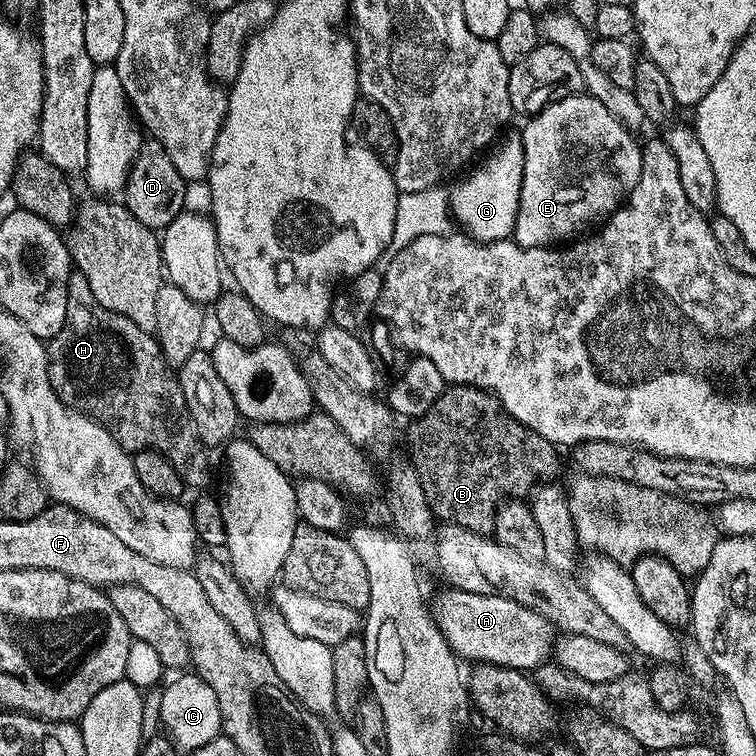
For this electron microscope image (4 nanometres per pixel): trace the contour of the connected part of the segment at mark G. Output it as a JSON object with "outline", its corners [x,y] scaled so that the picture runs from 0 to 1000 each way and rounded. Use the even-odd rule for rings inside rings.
{"outline":[[[668,179],[639,208],[642,212],[615,238],[606,239],[601,246],[597,245],[593,255],[593,269],[598,272],[602,295],[607,300],[610,296],[614,300],[610,303],[623,312],[626,317],[644,320],[673,316],[683,298],[685,262],[690,254],[693,194],[687,179],[671,180]]]}

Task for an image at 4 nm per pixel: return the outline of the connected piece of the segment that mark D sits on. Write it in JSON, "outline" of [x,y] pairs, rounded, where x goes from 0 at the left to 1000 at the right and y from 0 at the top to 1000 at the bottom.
{"outline":[[[196,183],[189,187],[175,214],[175,222],[171,225],[161,253],[161,267],[172,278],[172,283],[177,283],[177,288],[183,288],[183,294],[188,294],[188,299],[202,304],[214,304],[221,296],[230,294],[230,288],[237,280],[245,279],[243,263],[247,262],[249,254],[243,249],[247,249],[246,241],[241,235],[241,230],[235,230],[230,214],[225,214],[225,204],[220,204],[220,198],[214,198],[214,193],[208,185]]]}

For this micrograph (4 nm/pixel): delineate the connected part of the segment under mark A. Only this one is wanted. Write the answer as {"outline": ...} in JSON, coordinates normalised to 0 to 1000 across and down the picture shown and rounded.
{"outline":[[[597,775],[589,779],[578,786],[577,795],[570,795],[569,808],[590,849],[610,874],[706,886],[731,866],[733,832],[717,812],[668,788],[622,786]]]}

